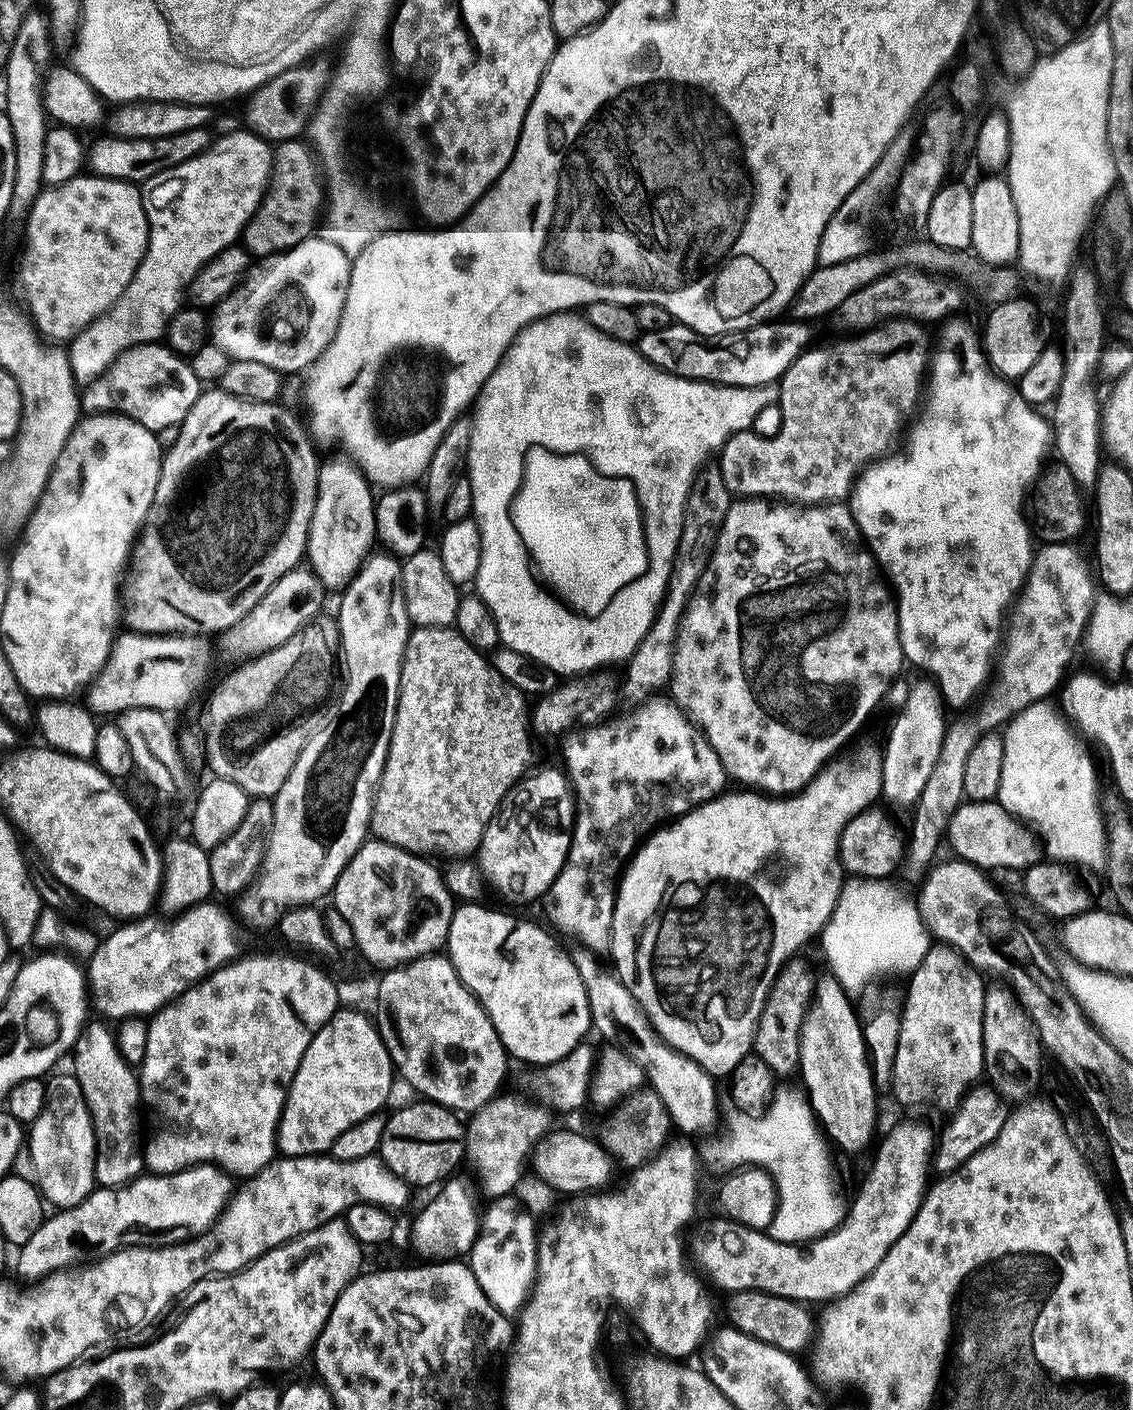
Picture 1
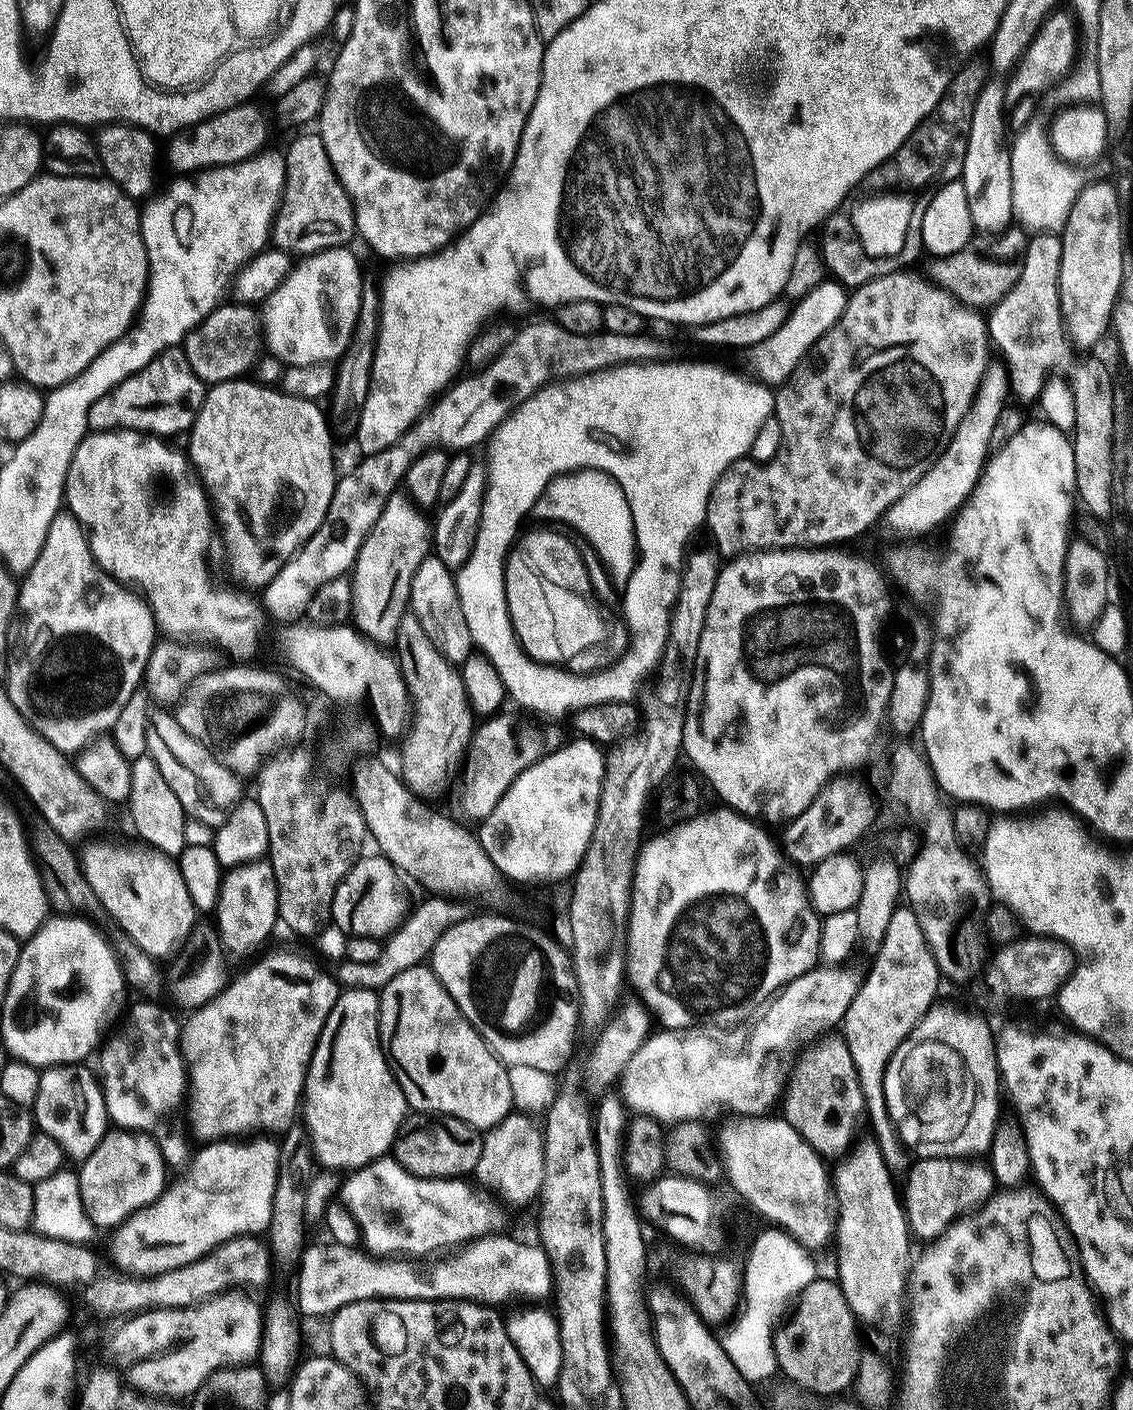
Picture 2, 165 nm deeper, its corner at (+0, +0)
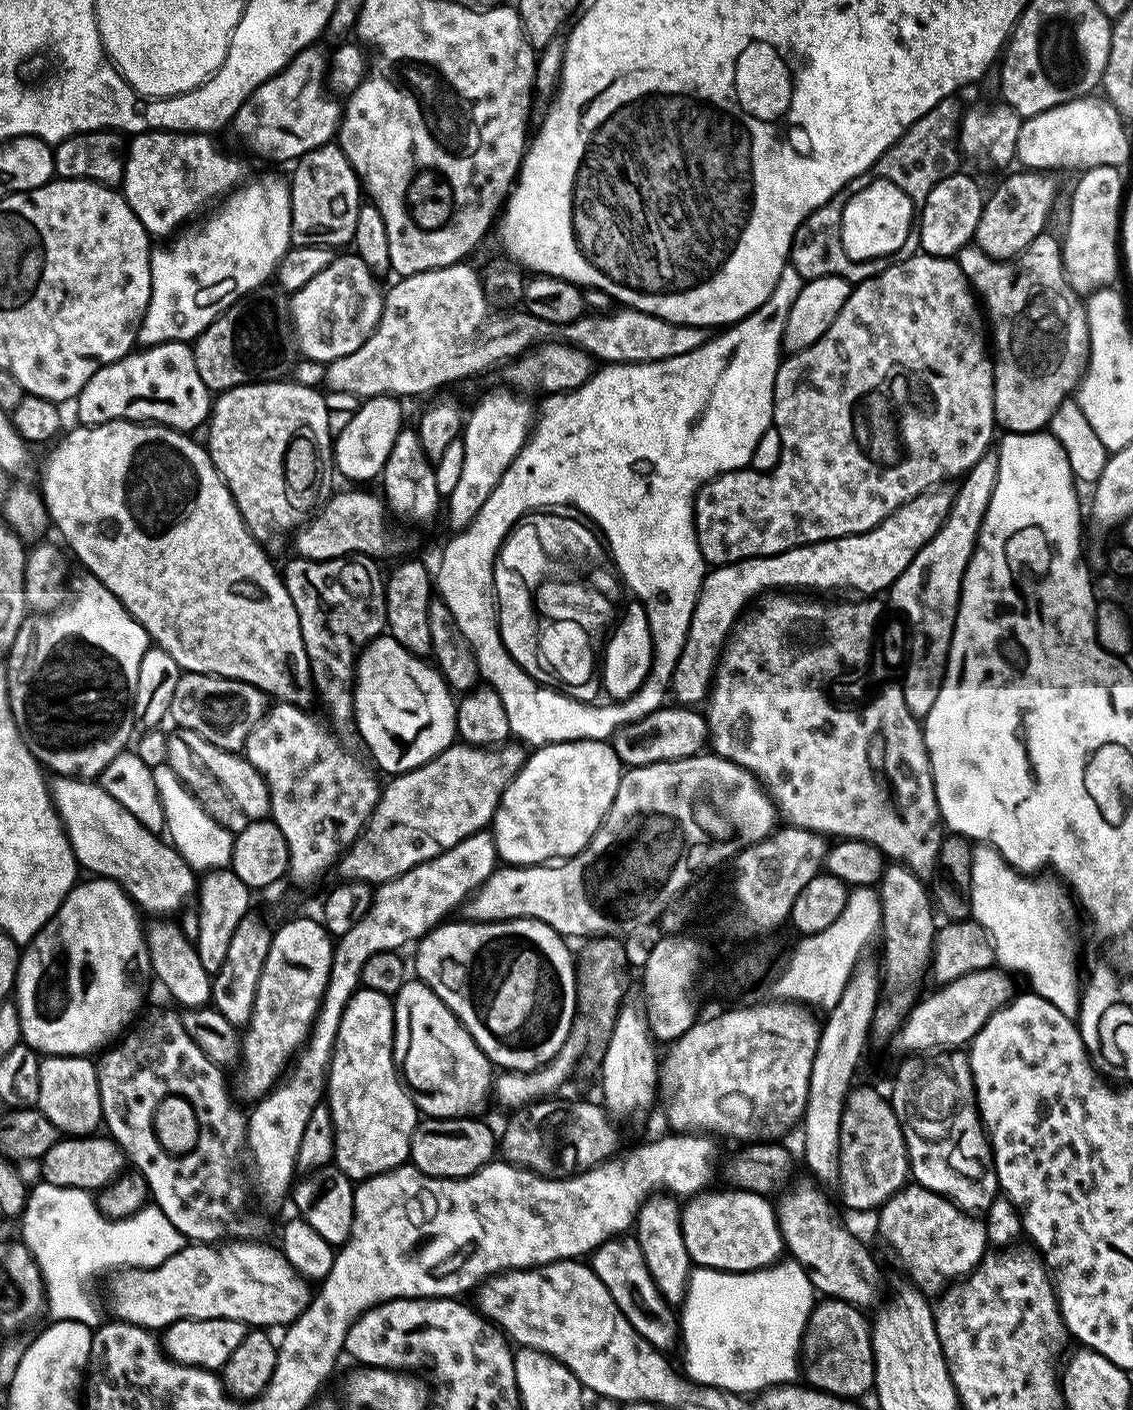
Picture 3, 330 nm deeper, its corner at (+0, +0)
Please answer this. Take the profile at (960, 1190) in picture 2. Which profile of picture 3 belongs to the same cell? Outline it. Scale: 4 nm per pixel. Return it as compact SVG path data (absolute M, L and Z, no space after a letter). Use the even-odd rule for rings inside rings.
M915 1182L901 1188L885 1204L880 1205L878 1215L880 1215L880 1232L884 1235L885 1242L892 1247L893 1254L900 1259L905 1274L909 1276L905 1277L916 1286L925 1286L924 1284L944 1286L967 1277L968 1273L980 1264L990 1246L983 1219L963 1212L951 1200L926 1190Z

